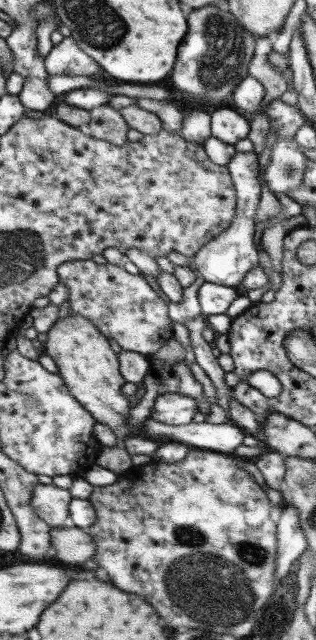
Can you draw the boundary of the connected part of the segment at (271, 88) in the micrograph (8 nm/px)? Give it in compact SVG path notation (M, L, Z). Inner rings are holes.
M266 36L256 37L253 57L247 68L247 75L255 78L264 89L264 96L259 104L263 110L273 99L279 98L287 91L286 82L281 74L267 63L267 56L272 51L271 47L272 44Z

